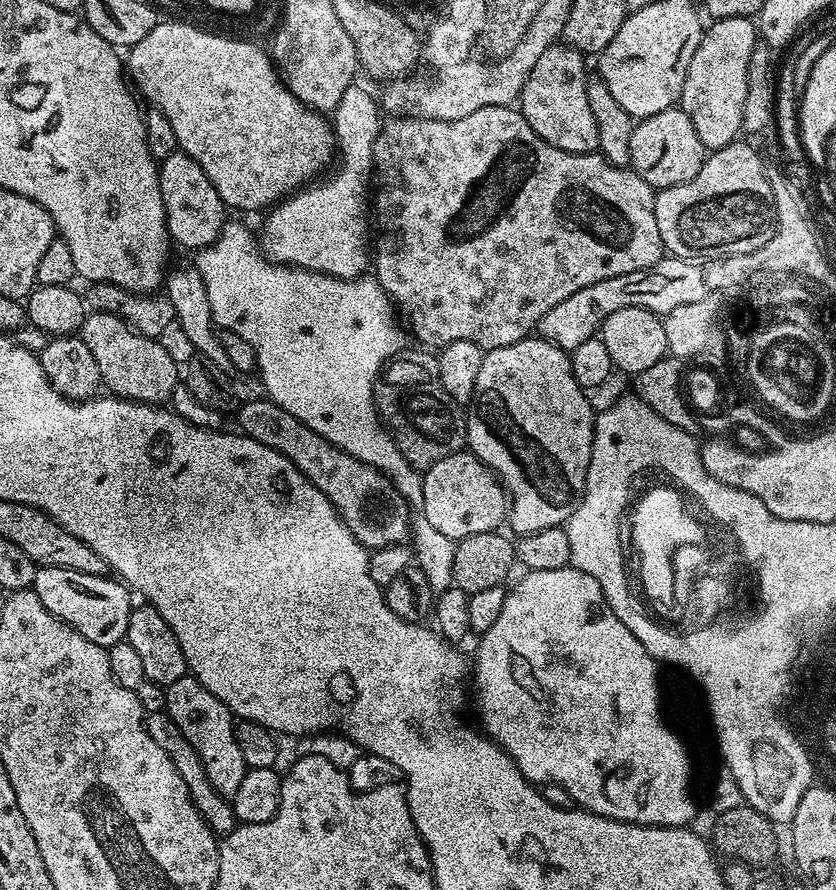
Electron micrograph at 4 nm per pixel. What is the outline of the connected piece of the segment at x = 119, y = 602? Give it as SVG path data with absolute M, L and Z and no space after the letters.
M40 566L37 567L31 589L38 594L38 598L42 598L42 606L46 606L50 614L98 646L109 648L127 637L134 596L128 585L119 579L111 575L82 574L82 570Z

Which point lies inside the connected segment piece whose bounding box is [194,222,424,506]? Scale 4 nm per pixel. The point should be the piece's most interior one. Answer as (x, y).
(321, 343)

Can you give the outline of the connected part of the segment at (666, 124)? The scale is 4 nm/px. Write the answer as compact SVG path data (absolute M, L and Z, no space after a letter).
M673 106L658 114L650 114L635 121L630 134L630 167L654 190L690 182L702 170L706 149L694 122L683 108Z

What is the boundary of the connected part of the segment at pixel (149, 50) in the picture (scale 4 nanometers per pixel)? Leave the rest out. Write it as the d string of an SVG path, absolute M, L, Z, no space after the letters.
M176 20L169 24L158 22L142 42L127 49L126 72L135 91L141 97L144 95L151 107L166 114L179 151L202 166L229 209L241 208L244 212L271 209L293 192L311 185L323 168L333 167L338 145L329 117L314 108L307 108L284 85L271 55L248 40L215 36Z

